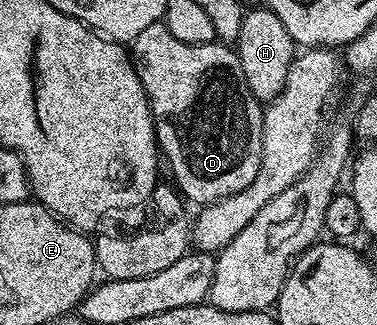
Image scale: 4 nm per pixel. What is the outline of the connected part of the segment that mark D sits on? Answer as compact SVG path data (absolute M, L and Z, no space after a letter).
M159 23L136 35L132 43L132 60L150 101L154 136L158 139L161 156L174 172L172 181L179 194L187 202L209 203L244 191L244 187L256 179L256 171L260 171L264 105L252 95L237 52L226 43L184 43L170 33L166 24Z

